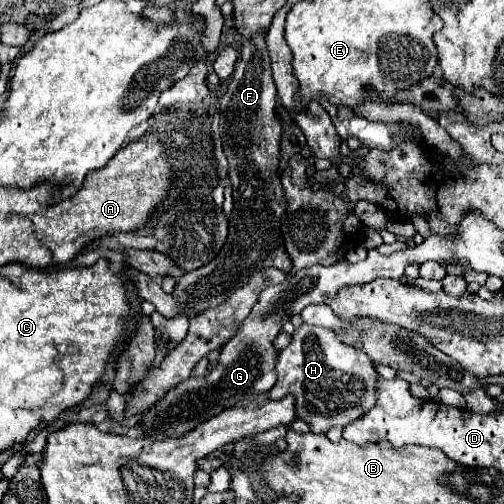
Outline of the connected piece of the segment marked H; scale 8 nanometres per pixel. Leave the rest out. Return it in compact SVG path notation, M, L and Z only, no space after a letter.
M302 323L292 341L278 355L276 363L278 381L268 393L270 399L282 399L288 393L296 397L298 419L310 423L312 433L326 433L330 427L348 423L362 417L376 403L378 373L370 357L350 345L344 345L334 331Z

